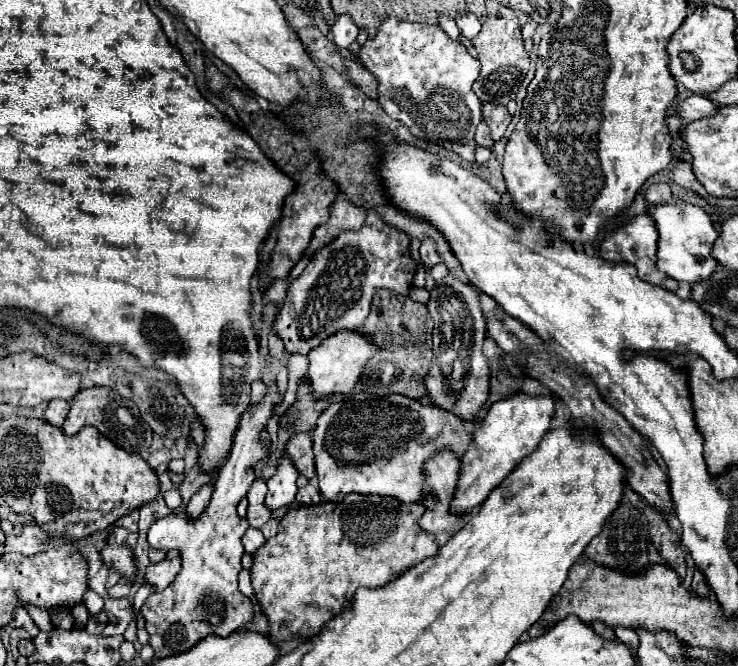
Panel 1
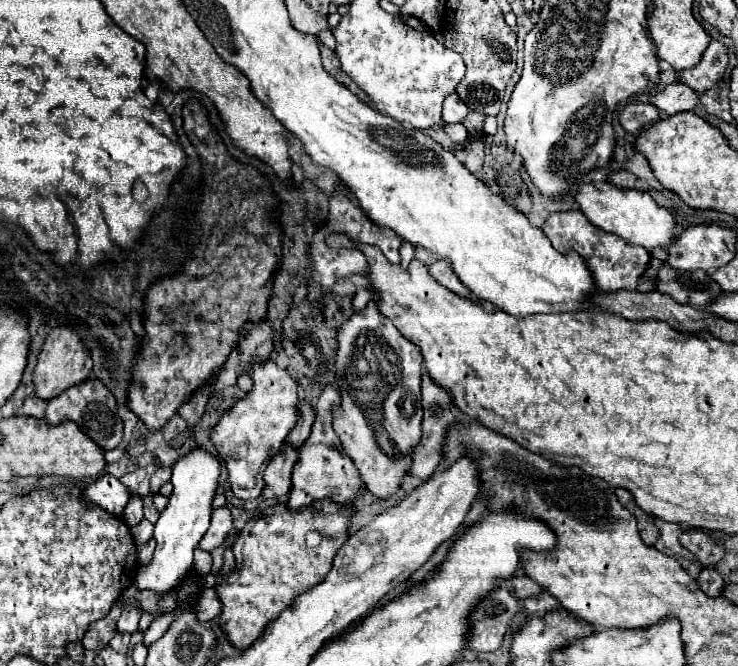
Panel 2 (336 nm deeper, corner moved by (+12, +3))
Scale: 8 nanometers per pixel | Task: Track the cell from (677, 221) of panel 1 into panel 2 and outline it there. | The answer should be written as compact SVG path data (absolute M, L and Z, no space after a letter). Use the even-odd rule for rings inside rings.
M586 183L578 189L574 197L582 209L582 213L592 221L592 225L604 229L606 233L616 233L624 237L632 245L640 245L648 251L656 247L668 249L670 243L674 241L672 229L676 227L670 211L664 207L658 207L654 199L646 191L636 191L636 189L624 189L616 187L612 183Z

